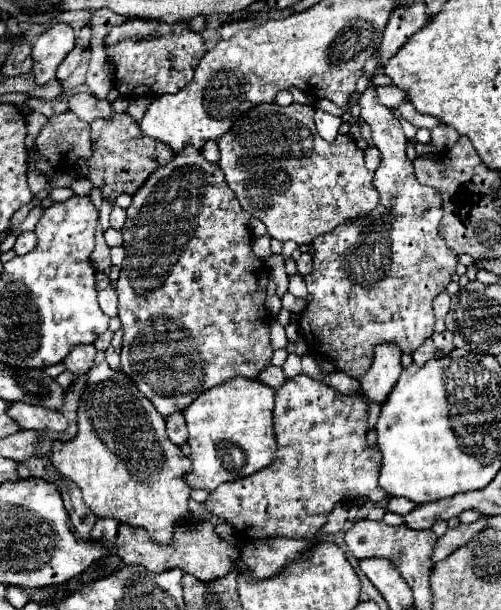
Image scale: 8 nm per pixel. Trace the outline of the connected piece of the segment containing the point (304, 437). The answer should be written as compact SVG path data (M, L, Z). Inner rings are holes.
M298 374L282 388L276 390L276 408L274 408L274 432L278 440L278 452L274 466L260 470L242 480L226 482L210 492L206 500L208 512L226 518L226 522L242 536L274 538L274 536L294 536L294 538L312 538L326 524L328 514L338 502L354 501L366 496L372 502L380 502L386 492L378 484L380 470L380 452L366 446L366 402L360 396L344 396L338 390L318 382L306 374Z

